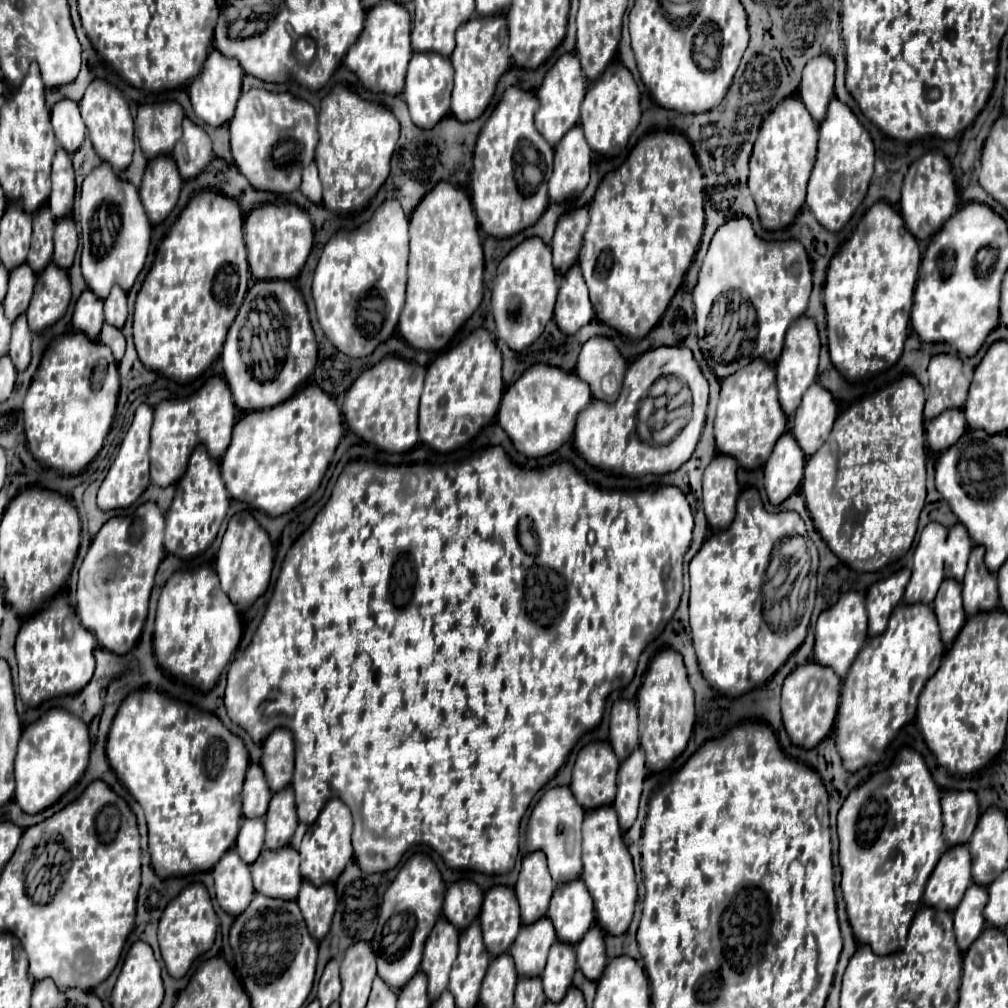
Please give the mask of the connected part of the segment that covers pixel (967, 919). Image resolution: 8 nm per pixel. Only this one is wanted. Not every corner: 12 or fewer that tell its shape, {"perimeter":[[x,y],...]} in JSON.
{"perimeter":[[968,887],[954,911],[954,935],[966,951],[984,929],[984,887]]}

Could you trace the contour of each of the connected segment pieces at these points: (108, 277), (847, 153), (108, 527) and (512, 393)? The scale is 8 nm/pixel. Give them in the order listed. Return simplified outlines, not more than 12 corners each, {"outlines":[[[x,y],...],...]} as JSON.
{"outlines":[[[108,163],[82,185],[82,275],[106,299],[144,269],[152,225]],[[828,105],[806,205],[838,233],[864,201],[874,143]],[[154,503],[98,531],[76,613],[102,649],[138,643],[164,557]],[[538,363],[506,387],[496,419],[540,459],[572,437],[592,393]]]}

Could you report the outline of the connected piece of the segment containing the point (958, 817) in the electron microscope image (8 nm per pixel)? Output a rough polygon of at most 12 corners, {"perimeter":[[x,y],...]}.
{"perimeter":[[976,793],[942,799],[948,847],[966,845],[978,823]]}

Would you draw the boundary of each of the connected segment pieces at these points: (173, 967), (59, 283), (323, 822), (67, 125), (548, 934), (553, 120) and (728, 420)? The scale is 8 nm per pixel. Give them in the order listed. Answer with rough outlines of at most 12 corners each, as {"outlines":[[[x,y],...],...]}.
{"outlines":[[[190,885],[164,909],[158,943],[182,979],[214,945],[218,917],[206,887]],[[50,263],[26,311],[32,333],[64,317],[70,279]],[[330,799],[300,845],[300,873],[320,887],[352,861],[352,815]],[[62,99],[52,109],[60,147],[78,151],[86,127],[78,103]],[[548,917],[522,925],[512,951],[518,977],[540,977],[556,931]],[[562,55],[536,91],[536,129],[554,147],[580,123],[588,81]],[[762,359],[722,381],[716,449],[764,467],[788,419]]]}

